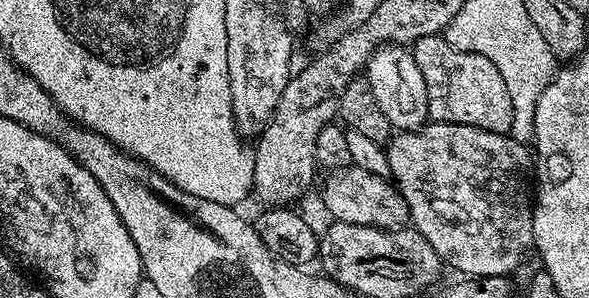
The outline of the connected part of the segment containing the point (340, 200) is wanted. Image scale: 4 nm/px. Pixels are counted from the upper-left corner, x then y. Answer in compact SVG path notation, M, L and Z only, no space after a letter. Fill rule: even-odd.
M354 165L328 170L323 179L323 203L332 220L366 227L383 227L386 231L403 229L408 226L411 210L405 197L391 179L377 177L369 169Z

